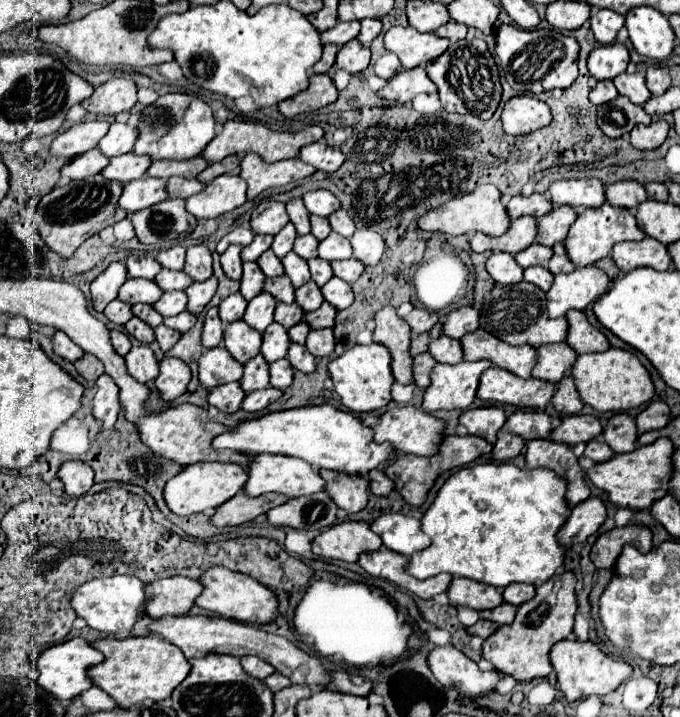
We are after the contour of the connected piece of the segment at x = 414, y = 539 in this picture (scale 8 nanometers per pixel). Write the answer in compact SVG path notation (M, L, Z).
M383 514L371 524L371 530L381 536L383 546L405 556L431 544L431 538L421 532L421 520L405 514Z

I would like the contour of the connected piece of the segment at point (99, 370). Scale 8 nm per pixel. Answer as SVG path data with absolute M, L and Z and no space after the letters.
M85 354L83 358L79 358L75 362L75 368L87 382L95 382L103 374L103 364L91 354Z

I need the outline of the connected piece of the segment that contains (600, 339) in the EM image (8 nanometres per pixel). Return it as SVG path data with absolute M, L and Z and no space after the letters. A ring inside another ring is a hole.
M571 310L571 312L565 314L565 318L567 318L567 324L569 324L565 342L567 342L567 346L575 348L577 354L605 352L609 348L607 338L587 322L583 312Z

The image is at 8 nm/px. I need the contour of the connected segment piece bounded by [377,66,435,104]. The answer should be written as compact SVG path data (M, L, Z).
M417 66L413 70L403 70L397 76L393 76L391 80L387 80L387 84L377 94L385 100L407 104L417 94L423 94L423 92L425 94L435 92L435 84L431 84L425 68Z

